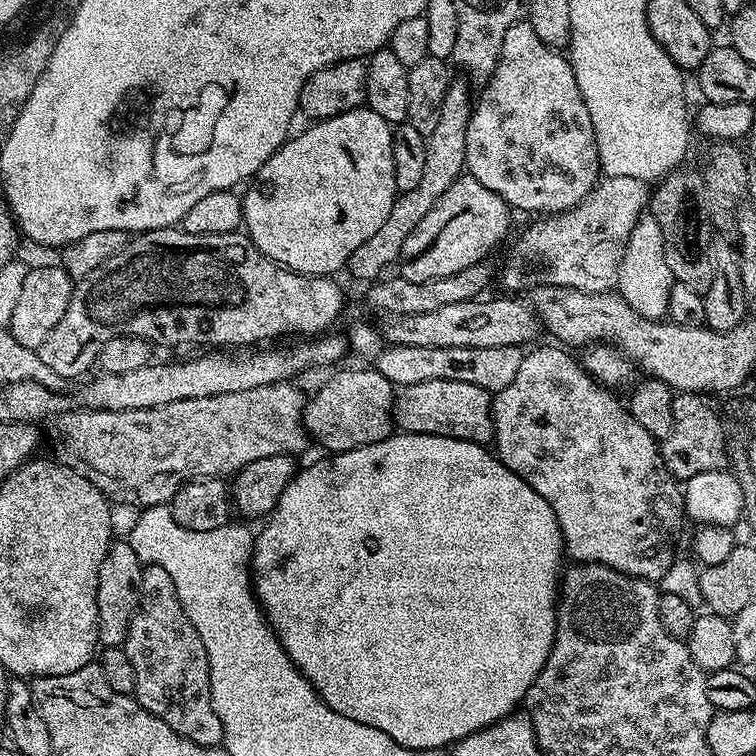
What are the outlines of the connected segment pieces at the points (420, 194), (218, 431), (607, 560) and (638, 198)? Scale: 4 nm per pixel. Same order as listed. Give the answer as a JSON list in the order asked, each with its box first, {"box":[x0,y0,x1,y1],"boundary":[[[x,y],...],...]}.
[{"box":[346,79,474,281],"boundary":[[[453,79],[449,83],[446,98],[442,98],[442,110],[438,113],[434,134],[426,137],[426,163],[418,186],[397,195],[394,206],[390,206],[390,214],[386,214],[386,222],[382,222],[381,228],[366,242],[362,242],[362,246],[358,246],[358,250],[354,250],[349,258],[346,268],[347,271],[352,271],[354,279],[379,281],[389,271],[387,268],[399,261],[402,246],[406,246],[406,238],[414,234],[414,226],[418,226],[418,222],[422,222],[422,218],[430,214],[434,202],[438,202],[438,198],[442,198],[442,194],[446,194],[446,190],[454,186],[458,177],[465,175],[466,130],[472,117],[474,92],[472,96],[473,89],[467,79],[459,79]]]},{"box":[52,382,310,506],"boundary":[[[292,382],[282,384],[271,384],[270,386],[258,386],[254,390],[238,390],[230,394],[221,396],[211,396],[210,398],[186,398],[182,402],[170,402],[161,408],[147,408],[146,410],[126,410],[125,412],[89,412],[87,410],[73,410],[64,412],[61,416],[55,417],[52,428],[52,436],[56,439],[57,461],[63,462],[66,466],[73,468],[82,478],[86,478],[91,484],[96,484],[98,490],[105,496],[116,502],[126,504],[151,506],[153,504],[167,505],[171,501],[173,494],[187,484],[188,481],[197,478],[228,478],[233,474],[242,471],[250,462],[258,462],[258,458],[274,458],[275,456],[295,457],[296,452],[303,450],[310,444],[310,437],[304,431],[304,408],[306,396],[296,389],[297,385]]]},{"box":[492,347,686,582],"boundary":[[[563,347],[536,348],[525,351],[522,366],[518,366],[518,374],[501,392],[495,393],[492,402],[492,431],[494,433],[495,455],[518,478],[522,478],[535,492],[542,494],[546,502],[550,502],[550,510],[558,518],[560,537],[564,539],[564,552],[572,555],[573,561],[582,564],[605,564],[627,576],[636,576],[640,580],[659,582],[666,570],[678,559],[676,552],[676,539],[680,536],[680,527],[686,524],[684,515],[684,493],[681,485],[666,470],[664,459],[660,456],[660,444],[644,429],[639,422],[634,422],[632,415],[627,412],[622,400],[611,388],[598,383],[595,378],[582,366],[579,359],[570,356]]]},{"box":[504,176,650,294],"boundary":[[[604,176],[597,183],[596,187],[587,196],[582,203],[576,208],[572,208],[568,212],[549,215],[547,218],[540,218],[537,224],[532,224],[516,241],[512,244],[512,249],[508,252],[508,261],[504,264],[504,284],[509,288],[509,293],[520,294],[525,290],[531,290],[538,286],[562,286],[570,290],[582,290],[583,292],[607,292],[616,288],[616,275],[618,274],[618,266],[622,262],[622,254],[626,250],[626,242],[630,242],[630,234],[634,230],[634,226],[639,222],[641,216],[645,215],[646,209],[650,204],[650,188],[647,183],[638,178],[614,178],[613,176]]]}]

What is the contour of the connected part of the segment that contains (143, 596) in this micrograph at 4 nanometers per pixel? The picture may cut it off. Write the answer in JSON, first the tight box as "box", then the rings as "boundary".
{"box":[122,566,223,748],"boundary":[[[155,566],[145,567],[140,587],[140,605],[136,607],[128,637],[124,639],[122,647],[130,658],[130,666],[134,666],[136,700],[147,712],[162,718],[162,722],[166,722],[170,730],[190,742],[200,744],[204,748],[223,745],[222,722],[218,722],[218,714],[214,710],[210,694],[210,666],[206,658],[206,646],[202,646],[198,630],[194,630],[190,618],[186,618],[184,607],[178,598],[178,590],[174,590],[174,582],[170,574],[166,574],[166,570]]]}

